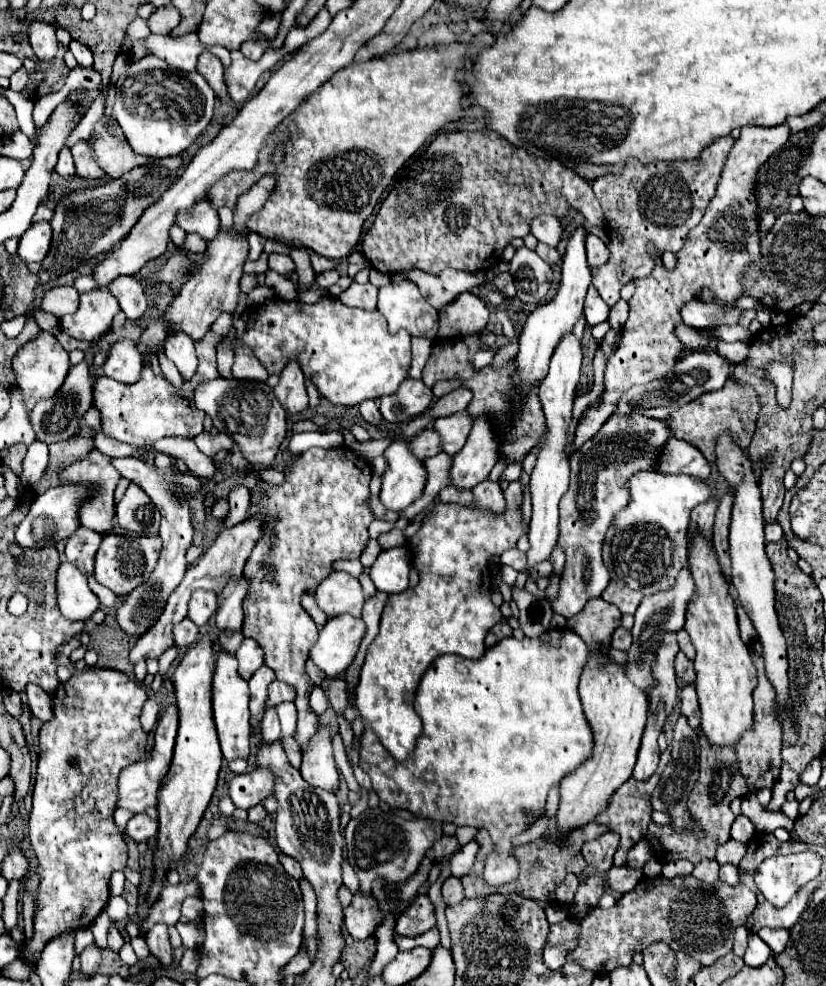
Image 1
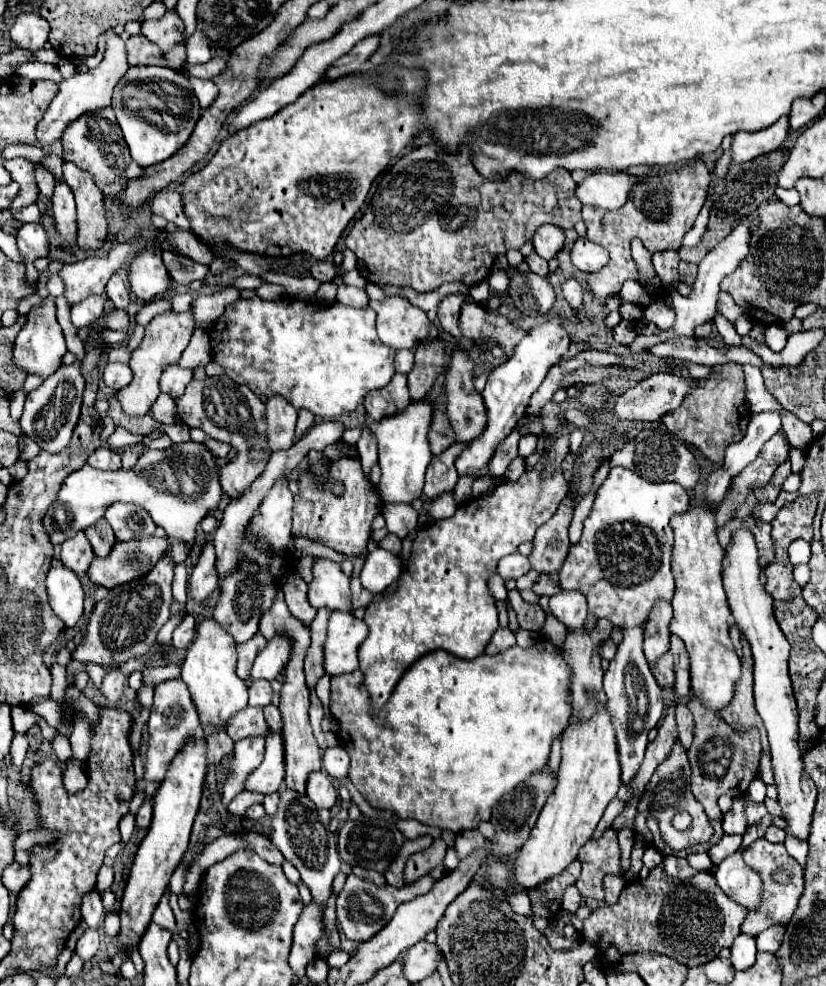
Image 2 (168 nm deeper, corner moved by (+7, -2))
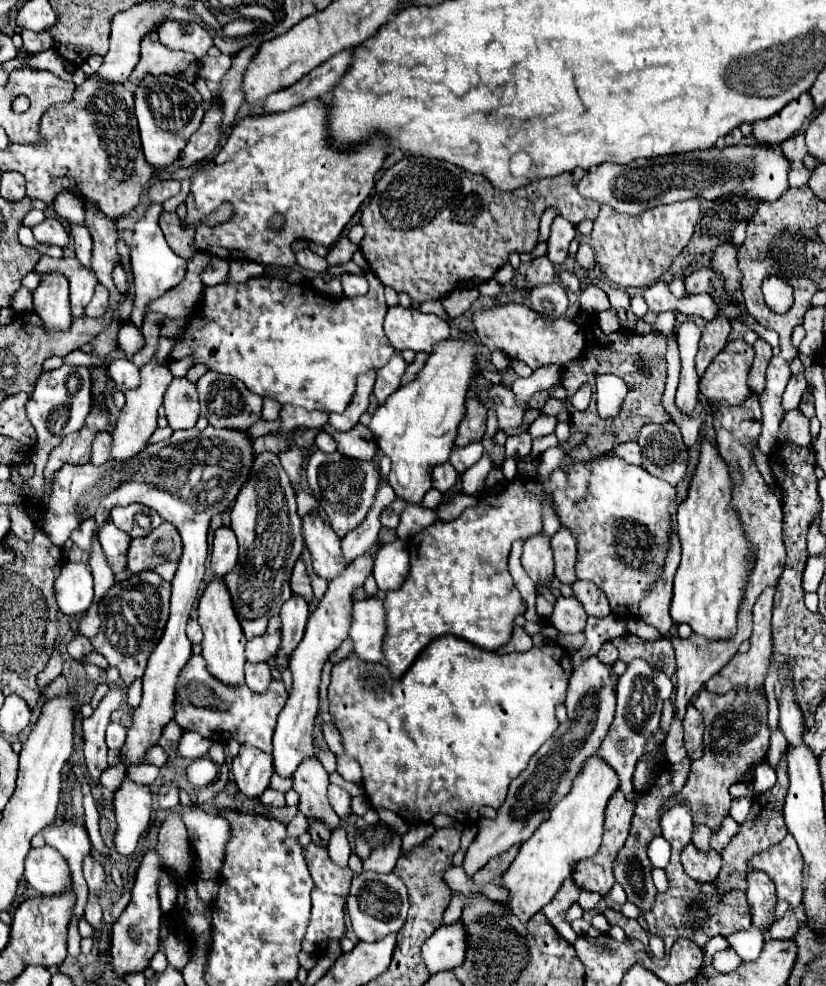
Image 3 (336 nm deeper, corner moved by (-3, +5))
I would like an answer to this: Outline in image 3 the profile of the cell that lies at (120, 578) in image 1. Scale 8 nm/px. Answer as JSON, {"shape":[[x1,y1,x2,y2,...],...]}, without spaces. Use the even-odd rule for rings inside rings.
{"shape":[[162,522,146,538,134,538,128,550,128,568,132,574,152,570,162,562,178,562,182,542,178,530,170,522]]}

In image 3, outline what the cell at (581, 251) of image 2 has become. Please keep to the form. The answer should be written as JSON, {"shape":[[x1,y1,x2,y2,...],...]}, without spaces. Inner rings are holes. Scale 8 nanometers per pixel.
{"shape":[[582,242,578,252,576,252,576,262,584,268,584,270,592,270,596,266,596,260,594,260,594,254,592,254,592,246]]}

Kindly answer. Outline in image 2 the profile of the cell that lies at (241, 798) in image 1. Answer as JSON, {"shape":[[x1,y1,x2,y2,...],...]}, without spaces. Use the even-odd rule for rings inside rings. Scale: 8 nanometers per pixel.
{"shape":[[280,733,266,735,266,755,260,767,250,773,244,789,252,793,276,793,284,781,284,745]]}

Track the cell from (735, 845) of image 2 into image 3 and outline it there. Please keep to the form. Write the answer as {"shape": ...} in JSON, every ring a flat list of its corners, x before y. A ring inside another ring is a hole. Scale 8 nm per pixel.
{"shape":[[730,816,728,818,724,818,724,822,722,822,722,826,716,830,716,832,712,832,712,838,710,838,710,846,714,848,714,850,724,850,724,846,730,842,730,838,736,834,736,830,740,828,740,824,738,822,734,822]]}

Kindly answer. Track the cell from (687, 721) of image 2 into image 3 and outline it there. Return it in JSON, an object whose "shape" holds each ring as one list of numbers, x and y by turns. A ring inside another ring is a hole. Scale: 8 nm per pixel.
{"shape":[[688,704,686,714,684,714,684,744,686,744,690,760,698,760,704,754,702,734,704,734,702,716,692,704]]}

